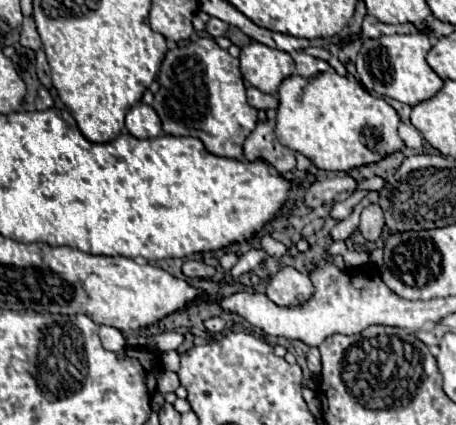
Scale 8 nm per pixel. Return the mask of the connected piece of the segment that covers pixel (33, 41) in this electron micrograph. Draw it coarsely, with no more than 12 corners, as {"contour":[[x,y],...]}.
{"contour":[[32,16],[22,22],[20,44],[40,50],[42,42]]}

